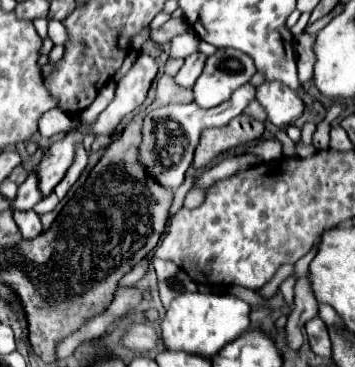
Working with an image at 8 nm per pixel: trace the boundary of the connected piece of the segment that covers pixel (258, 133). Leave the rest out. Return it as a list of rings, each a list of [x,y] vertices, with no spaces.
[[[245,114],[233,118],[225,128],[209,128],[201,134],[201,142],[195,150],[193,170],[199,172],[203,166],[207,166],[213,158],[219,154],[237,148],[241,144],[249,144],[253,140],[259,140],[265,132],[265,124],[257,122]]]

